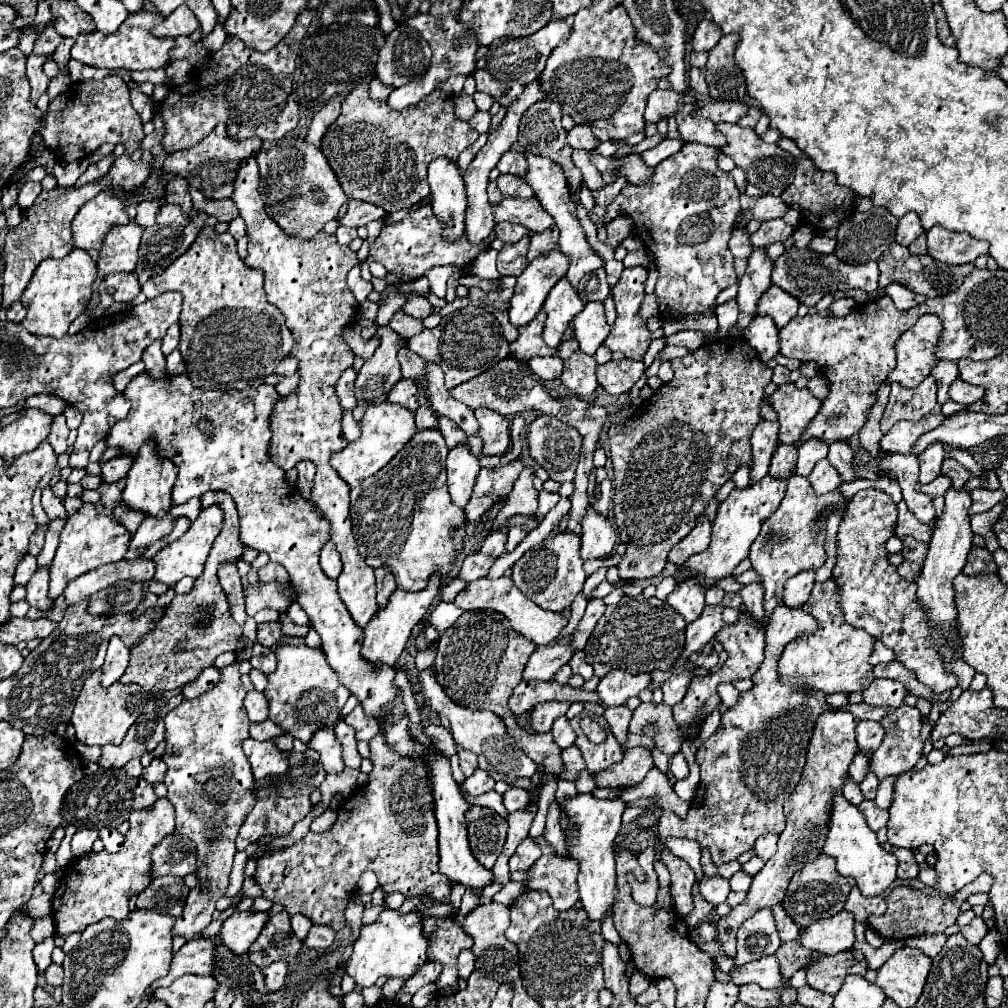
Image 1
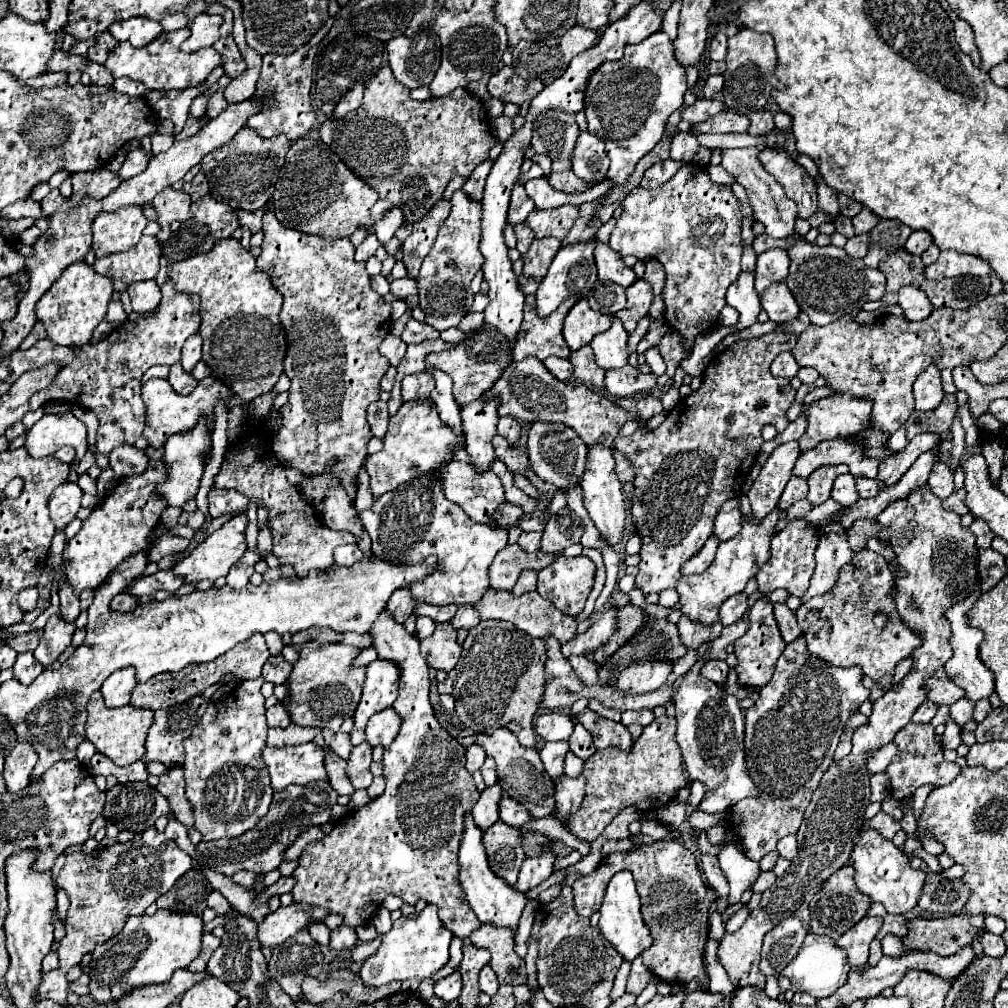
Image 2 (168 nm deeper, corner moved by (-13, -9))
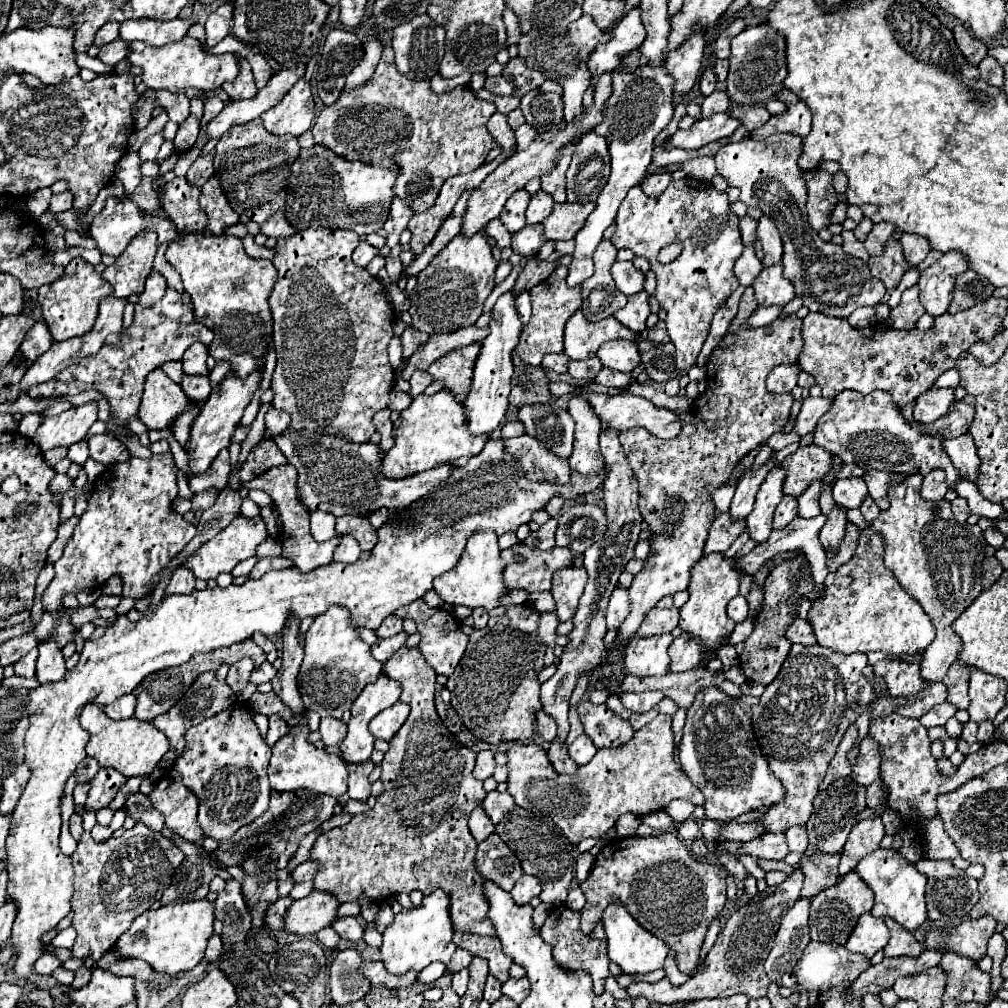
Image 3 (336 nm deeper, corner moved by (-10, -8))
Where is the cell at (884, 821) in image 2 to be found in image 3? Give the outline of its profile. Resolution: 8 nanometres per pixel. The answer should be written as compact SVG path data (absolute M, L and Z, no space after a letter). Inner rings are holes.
M880 817L858 821L850 831L846 847L840 855L840 875L846 875L848 871L852 871L858 859L862 859L862 855L868 855L870 851L874 851L880 845L884 835L886 831Z

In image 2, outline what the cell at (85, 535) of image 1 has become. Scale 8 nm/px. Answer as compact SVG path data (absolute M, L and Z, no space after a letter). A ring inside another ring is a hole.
M161 460L149 462L147 470L131 480L119 480L115 490L103 498L101 506L97 506L91 516L83 520L77 536L67 542L63 550L63 556L67 556L65 578L77 596L85 588L95 590L101 586L111 568L117 568L117 564L137 552L147 552L149 562L157 562L165 556L185 550L191 544L191 540L173 536L171 532L155 534L161 512L167 508L163 496L157 494L157 484L161 484L161 480L165 480L165 466Z

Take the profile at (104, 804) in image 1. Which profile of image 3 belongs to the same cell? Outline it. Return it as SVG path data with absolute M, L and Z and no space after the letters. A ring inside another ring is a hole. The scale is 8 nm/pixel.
M134 791L126 797L124 811L136 821L144 821L144 825L148 825L152 831L160 831L160 827L164 827L162 815L158 815L154 805L150 803L150 797L142 791Z

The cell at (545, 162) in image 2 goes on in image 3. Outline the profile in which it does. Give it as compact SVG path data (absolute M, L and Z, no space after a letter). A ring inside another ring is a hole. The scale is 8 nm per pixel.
M527 123L515 131L516 148L518 151L526 149L534 140L537 134L536 129Z

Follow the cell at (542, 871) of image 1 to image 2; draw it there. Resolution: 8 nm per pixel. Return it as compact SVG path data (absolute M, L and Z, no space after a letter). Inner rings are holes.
M659 840L653 844L643 844L637 850L609 854L609 858L605 858L595 872L589 876L579 876L573 884L575 908L581 916L591 916L601 908L605 886L619 870L629 870L633 874L637 892L641 896L643 920L655 940L649 952L643 954L645 966L665 982L689 984L691 980L701 980L703 990L707 990L703 948L709 938L709 906L717 900L717 892L703 884L695 854L677 840Z

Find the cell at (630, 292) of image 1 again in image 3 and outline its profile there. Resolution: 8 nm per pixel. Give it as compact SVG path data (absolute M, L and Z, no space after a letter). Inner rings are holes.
M646 291L630 295L626 307L614 313L614 317L634 333L644 331L644 323L646 323L648 315L650 315L650 307L648 307L648 293Z

